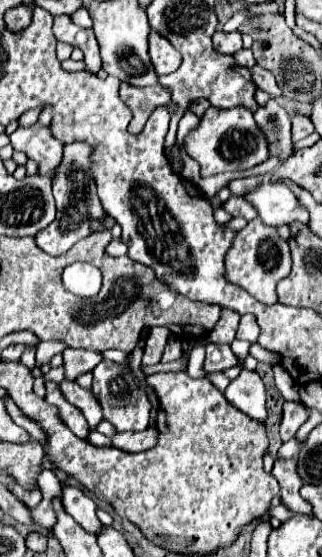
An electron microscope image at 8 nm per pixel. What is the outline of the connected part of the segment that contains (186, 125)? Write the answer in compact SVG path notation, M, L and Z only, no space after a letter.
M185 111L185 115L183 115L183 117L181 117L181 121L179 121L177 141L179 141L179 143L183 143L185 135L187 135L191 129L195 129L195 127L197 127L197 123L199 123L199 117L197 117L193 111Z

